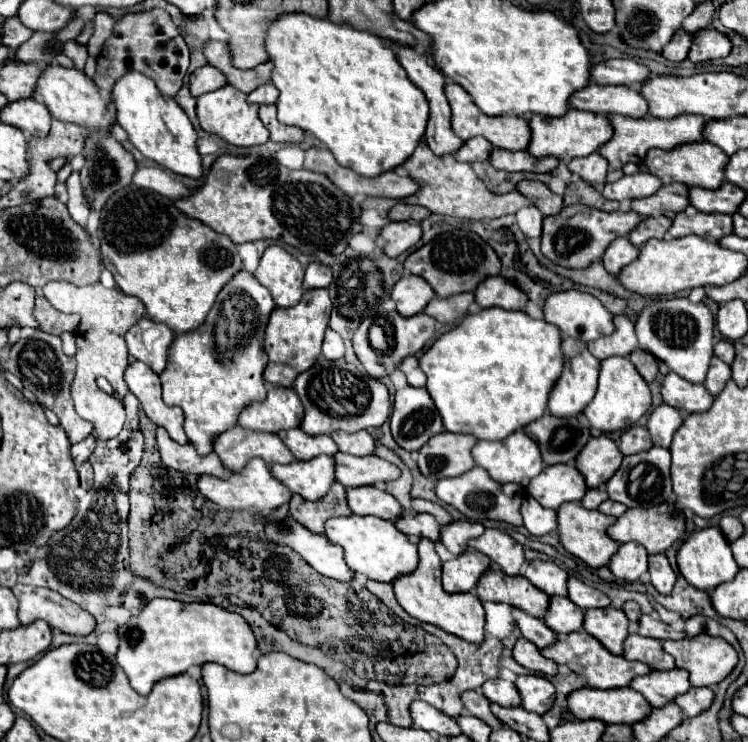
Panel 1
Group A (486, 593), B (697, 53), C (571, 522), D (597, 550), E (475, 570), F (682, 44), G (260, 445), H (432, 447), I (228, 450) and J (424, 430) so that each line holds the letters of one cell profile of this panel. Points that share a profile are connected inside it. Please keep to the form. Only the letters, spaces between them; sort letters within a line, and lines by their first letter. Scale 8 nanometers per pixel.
A
B
C D
E
F
G I
H
J

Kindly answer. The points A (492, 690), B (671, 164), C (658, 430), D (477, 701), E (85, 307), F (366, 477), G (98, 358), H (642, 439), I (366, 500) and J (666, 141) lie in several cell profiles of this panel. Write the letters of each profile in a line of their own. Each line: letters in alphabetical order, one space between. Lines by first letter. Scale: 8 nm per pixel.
A
B
C
D
E G
F
H
I
J

